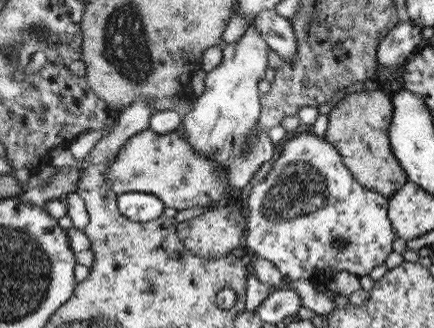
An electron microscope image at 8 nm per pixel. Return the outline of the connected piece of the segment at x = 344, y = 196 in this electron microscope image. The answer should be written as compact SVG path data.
M303 132L295 136L293 139L286 141L282 147L280 157L276 159L274 167L262 183L254 185L248 195L248 233L245 235L247 246L257 257L263 257L274 264L276 269L281 271L282 276L290 278L290 280L308 280L308 275L312 277L324 277L330 275L330 282L334 275L339 271L348 271L357 274L359 277L368 275L374 267L382 265L386 261L386 257L392 253L392 243L396 239L395 229L390 225L391 219L386 217L386 209L388 209L388 201L384 199L384 195L380 195L378 191L364 188L364 185L356 181L352 173L347 169L347 165L343 162L343 157L334 145L328 143L325 138L316 137L311 132Z

